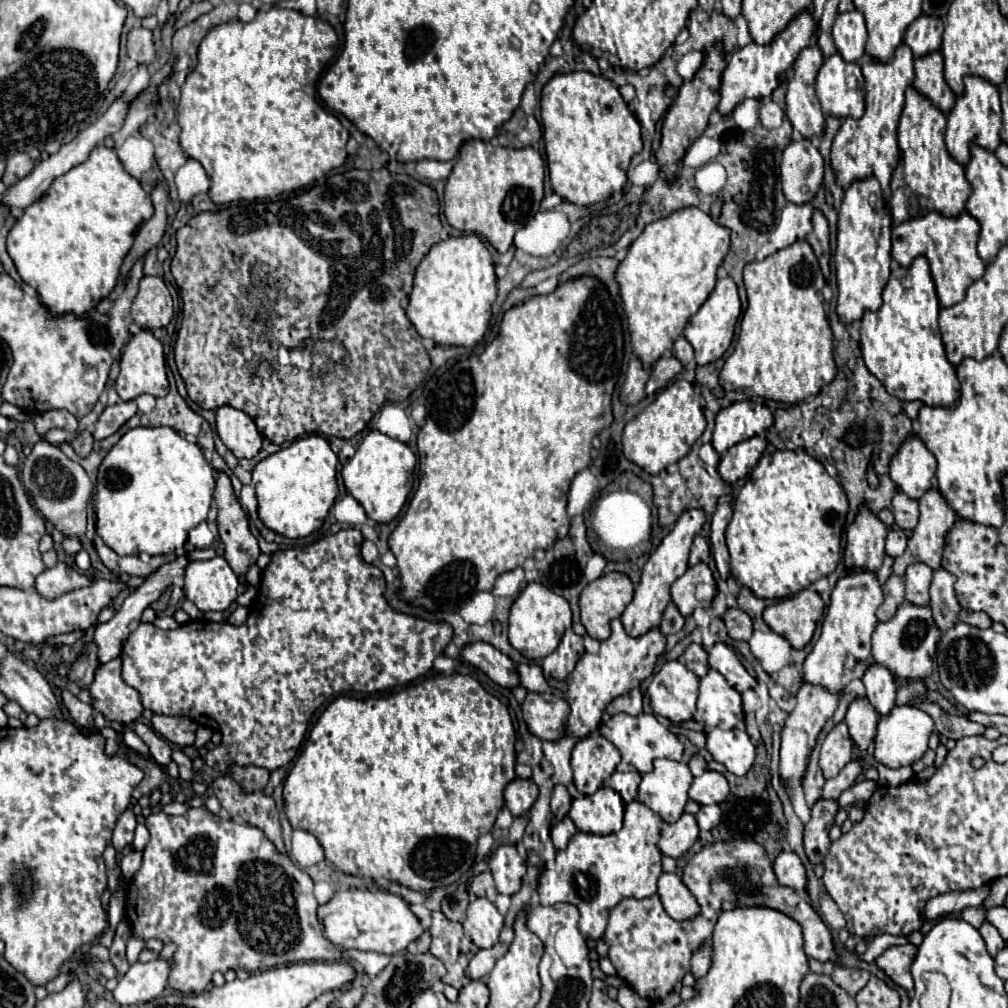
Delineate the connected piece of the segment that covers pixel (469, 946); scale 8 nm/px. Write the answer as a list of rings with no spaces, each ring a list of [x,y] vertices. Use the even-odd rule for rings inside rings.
[[[432,911],[432,925],[430,925],[430,935],[432,935],[432,947],[430,953],[438,957],[448,973],[442,977],[444,983],[462,989],[470,979],[464,975],[464,969],[468,961],[474,957],[478,947],[468,941],[462,935],[460,925],[452,925],[450,919],[444,917],[442,911]]]

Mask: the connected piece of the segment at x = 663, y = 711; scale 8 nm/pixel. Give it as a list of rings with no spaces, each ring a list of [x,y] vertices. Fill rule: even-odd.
[[[668,661],[654,675],[648,695],[654,713],[682,723],[692,719],[698,697],[698,677],[680,661]]]

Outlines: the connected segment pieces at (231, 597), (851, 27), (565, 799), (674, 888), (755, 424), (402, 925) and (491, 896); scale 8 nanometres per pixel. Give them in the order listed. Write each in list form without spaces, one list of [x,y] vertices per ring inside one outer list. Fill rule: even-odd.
[[[224,557],[192,561],[184,573],[184,595],[202,613],[226,611],[238,597],[238,577]]]
[[[860,11],[840,13],[832,29],[834,45],[844,61],[862,61],[864,45],[868,39],[864,15]]]
[[[556,785],[554,795],[552,795],[552,813],[554,813],[556,821],[562,821],[568,815],[570,803],[572,803],[572,797],[568,795],[566,787],[564,785]]]
[[[662,873],[658,879],[658,895],[672,919],[692,919],[700,907],[676,873]]]
[[[752,401],[732,403],[716,415],[712,445],[718,453],[726,453],[740,441],[764,435],[772,423],[774,415],[766,405]]]
[[[368,889],[338,891],[328,903],[318,907],[318,921],[322,923],[324,937],[336,947],[374,951],[386,955],[402,953],[424,931],[420,921],[400,895]]]
[[[484,871],[480,875],[474,877],[472,881],[472,891],[476,897],[486,897],[488,901],[496,901],[496,887],[494,887],[494,879],[492,879],[492,873],[490,871]]]

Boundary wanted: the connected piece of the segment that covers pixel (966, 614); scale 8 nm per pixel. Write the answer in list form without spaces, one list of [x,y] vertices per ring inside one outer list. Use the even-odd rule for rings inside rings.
[[[962,609],[962,611],[960,611],[960,619],[962,619],[964,623],[968,623],[968,625],[978,627],[978,629],[988,629],[988,627],[992,625],[990,617],[988,617],[986,613],[982,613],[982,611],[974,613],[974,611],[966,611],[966,609]]]

